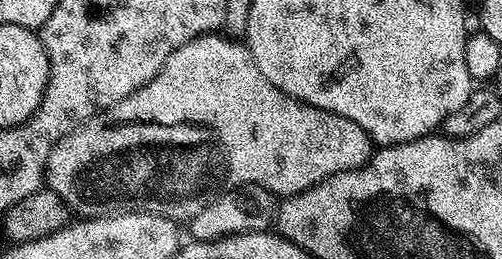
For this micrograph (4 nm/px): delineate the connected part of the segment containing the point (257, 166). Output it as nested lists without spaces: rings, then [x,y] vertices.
[[[214,32],[205,33],[202,37],[177,47],[177,51],[173,51],[173,55],[169,55],[169,59],[165,59],[161,71],[157,71],[157,75],[153,75],[153,79],[149,79],[149,83],[145,83],[145,87],[133,91],[133,95],[121,99],[121,103],[104,109],[95,117],[90,117],[73,132],[66,133],[55,144],[49,155],[45,185],[46,188],[54,191],[67,209],[79,219],[105,217],[108,216],[109,211],[114,211],[115,213],[152,213],[169,217],[176,223],[187,223],[190,222],[193,215],[197,215],[197,211],[201,211],[201,207],[205,207],[216,195],[227,189],[236,189],[242,185],[260,185],[280,198],[292,197],[294,193],[300,193],[325,179],[329,179],[329,175],[360,169],[371,158],[372,152],[371,136],[361,127],[357,127],[357,123],[353,123],[353,119],[345,119],[345,115],[337,115],[333,111],[325,111],[321,107],[307,105],[304,101],[298,101],[297,98],[289,96],[285,91],[273,87],[273,83],[269,83],[269,79],[265,79],[265,75],[261,75],[261,67],[257,67],[253,55],[242,40],[232,39],[230,36]]]

